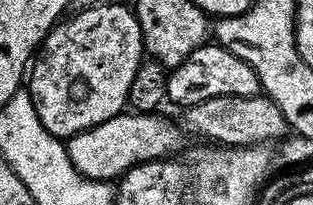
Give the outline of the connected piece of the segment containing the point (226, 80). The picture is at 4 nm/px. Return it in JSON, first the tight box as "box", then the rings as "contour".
{"box":[165,44,262,108],"contour":[[[206,44],[195,48],[179,68],[168,71],[165,97],[177,108],[184,108],[191,104],[199,104],[203,100],[211,100],[211,96],[255,96],[262,93],[261,81],[247,64],[247,60],[239,60],[235,52],[227,52],[227,48],[216,44]]]}

